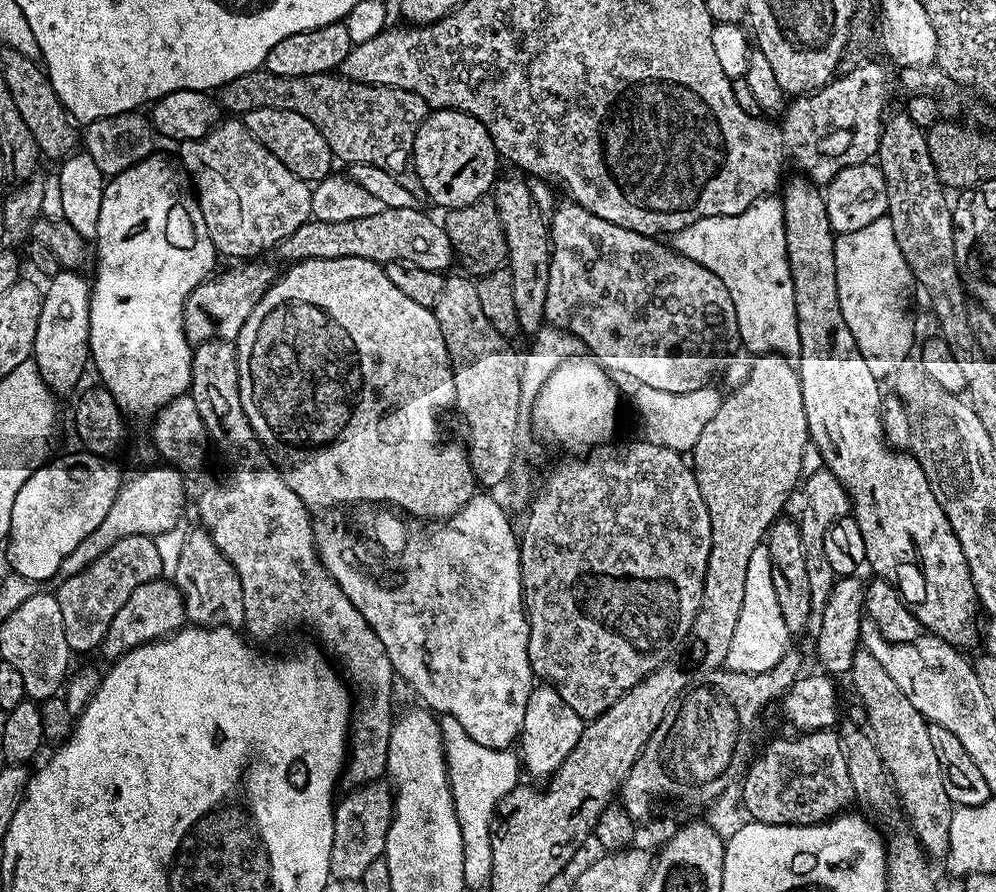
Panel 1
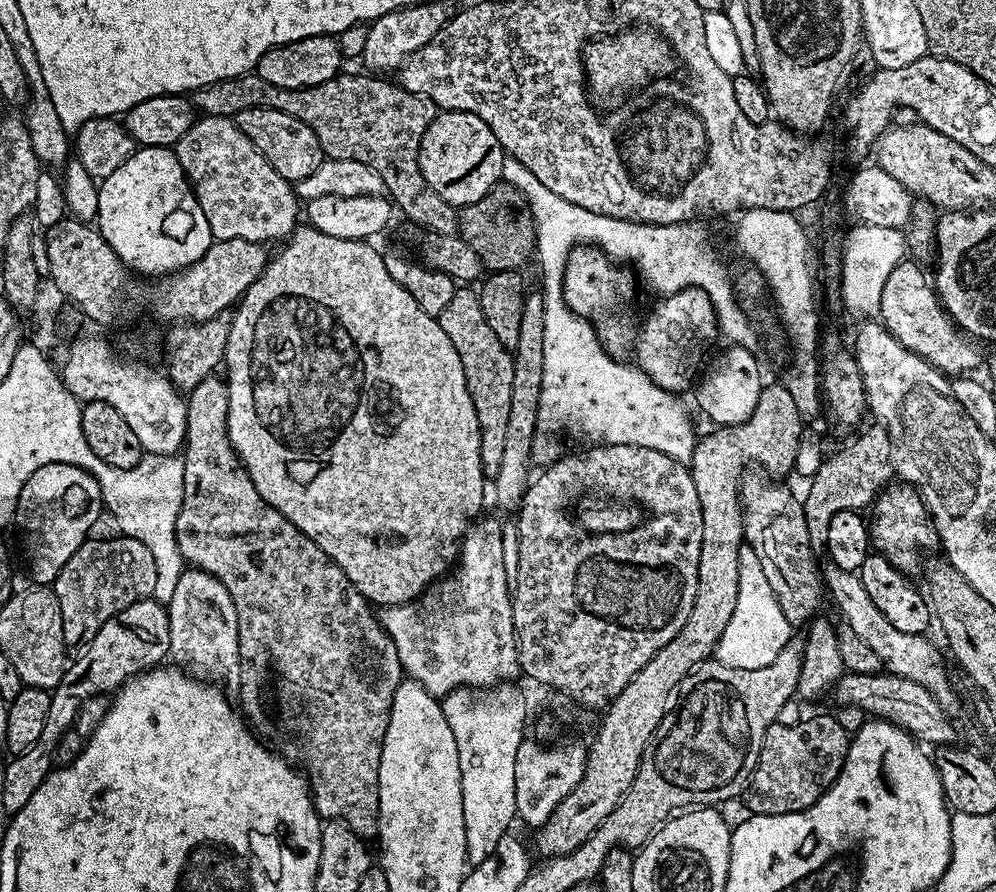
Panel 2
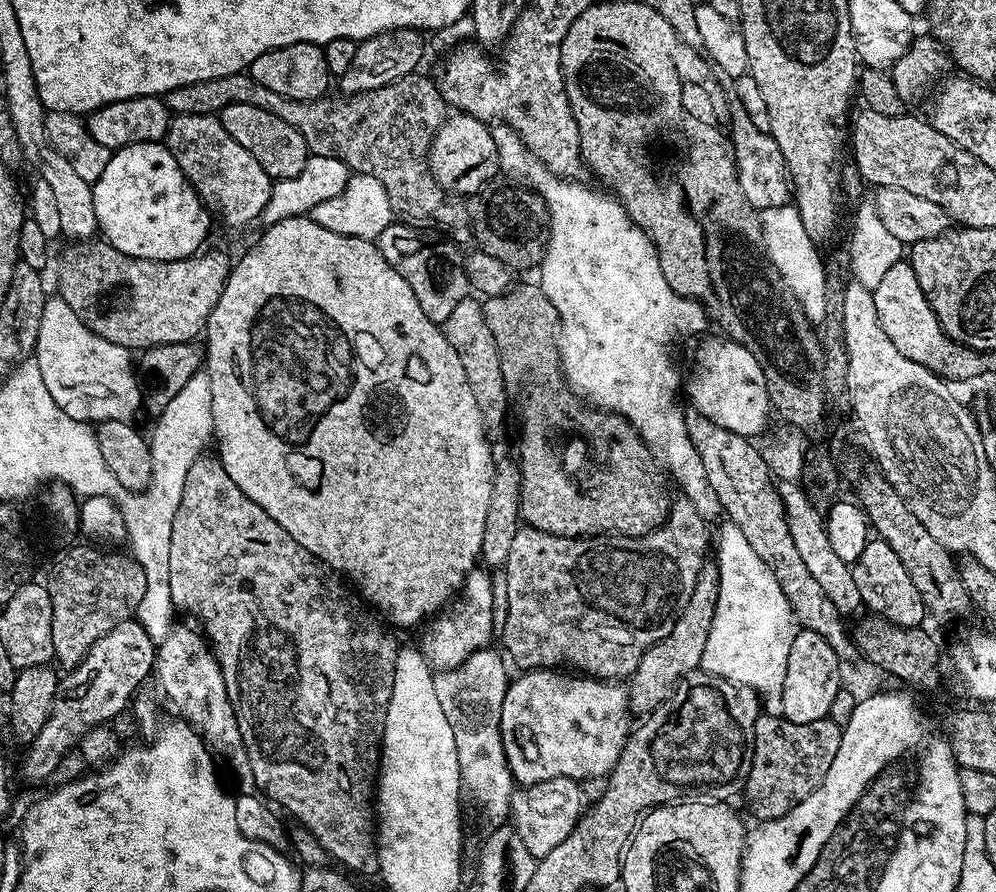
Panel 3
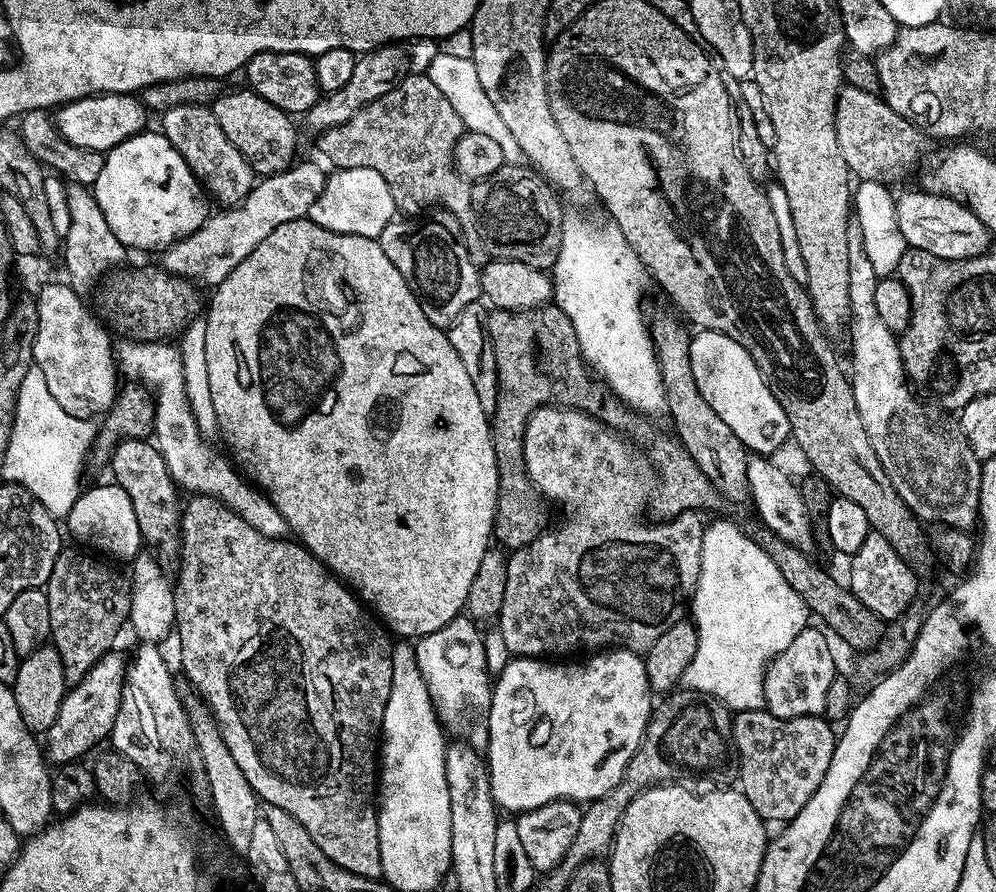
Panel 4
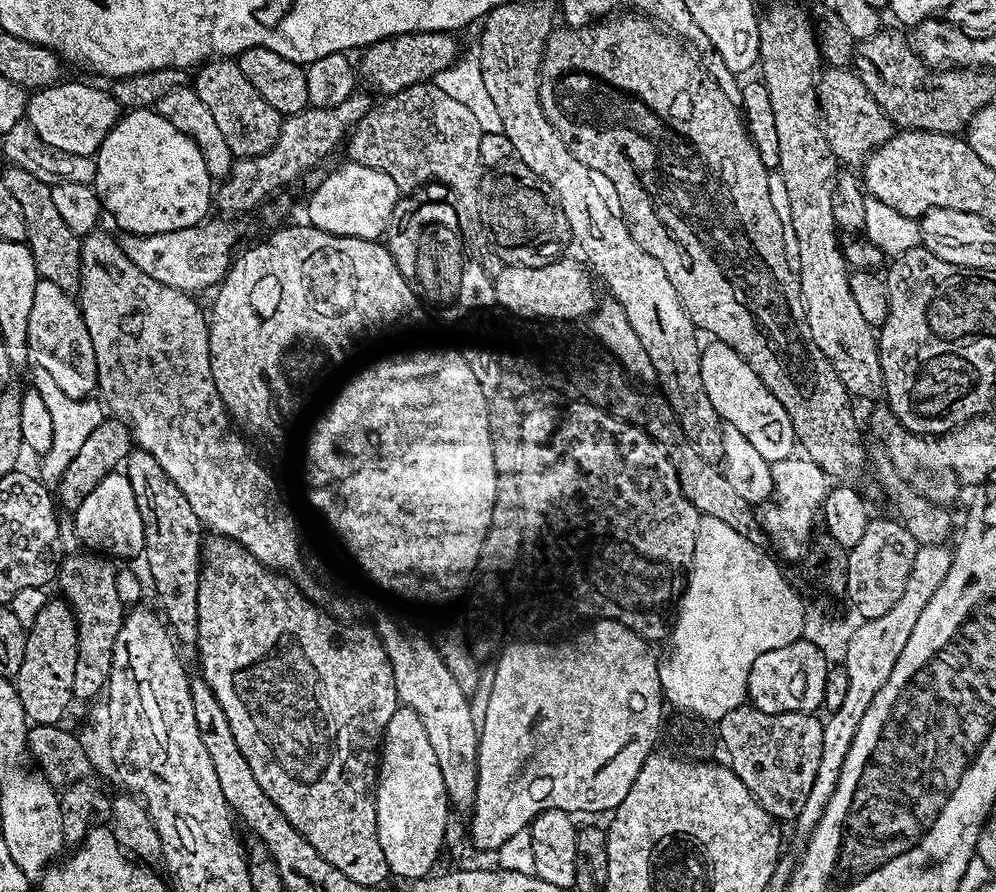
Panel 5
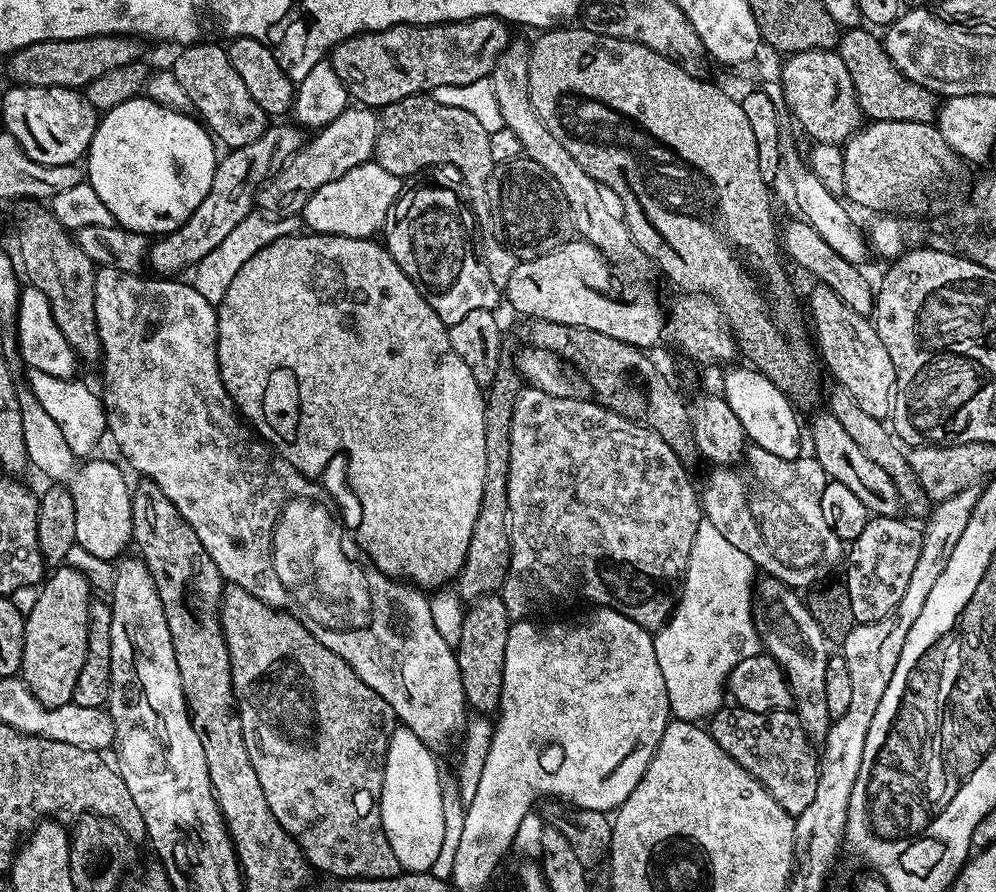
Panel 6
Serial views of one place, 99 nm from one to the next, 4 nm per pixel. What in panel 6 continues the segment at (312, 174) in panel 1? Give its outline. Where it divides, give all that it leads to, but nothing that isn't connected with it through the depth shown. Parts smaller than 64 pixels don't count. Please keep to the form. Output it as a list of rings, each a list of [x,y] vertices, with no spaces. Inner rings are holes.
[[[201,42],[181,47],[177,52],[180,53],[173,58],[170,70],[174,74],[174,78],[178,78],[178,83],[186,89],[195,115],[199,117],[213,137],[221,145],[224,143],[223,147],[228,150],[250,146],[250,142],[254,142],[254,138],[262,138],[262,134],[270,127],[270,117],[264,113],[262,106],[258,106],[258,102],[254,102],[250,90],[246,90],[245,84],[242,83],[238,70],[234,70],[234,66],[230,66],[227,47],[220,42]]]

